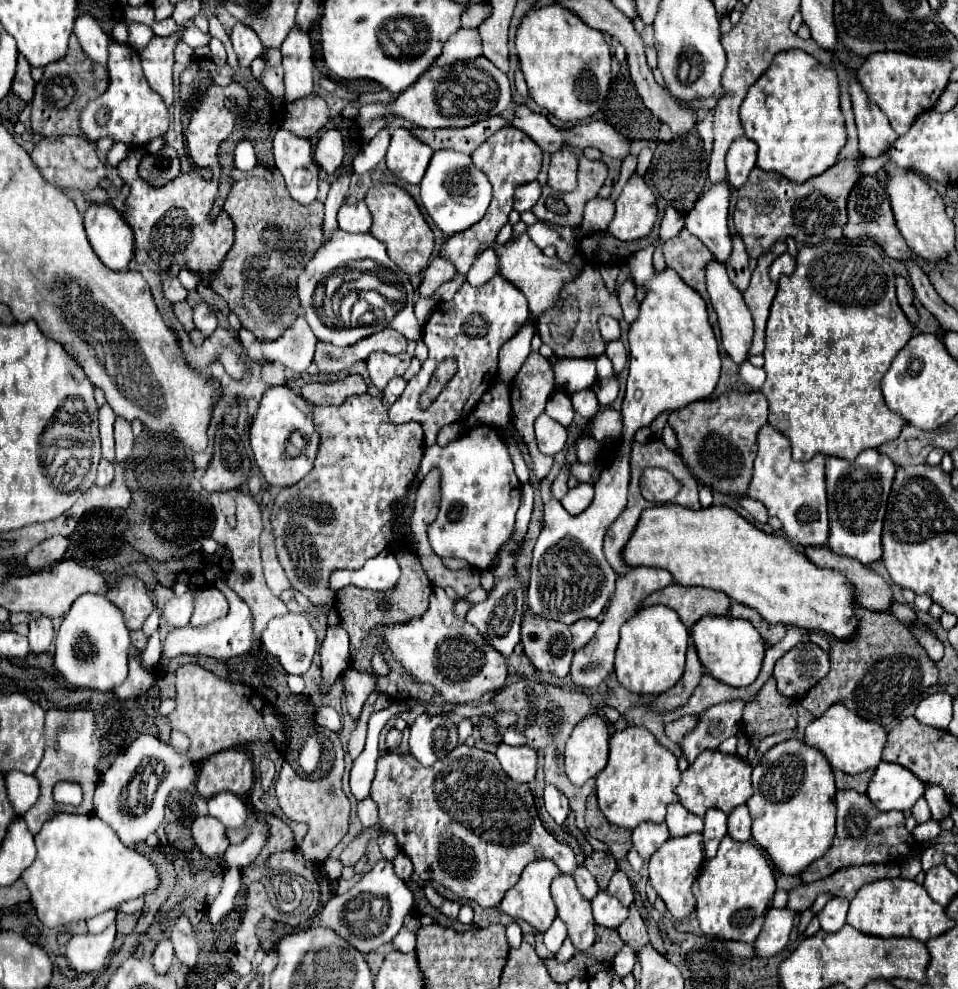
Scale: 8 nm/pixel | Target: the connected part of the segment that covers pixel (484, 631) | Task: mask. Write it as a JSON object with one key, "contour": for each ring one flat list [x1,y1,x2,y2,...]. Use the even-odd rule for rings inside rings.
{"contour":[[520,574,506,580,498,580,494,584,492,596,480,604,474,604,466,614,466,622,476,626,476,630,484,636,484,640,492,644,506,658,514,652,514,646,520,642,520,616,522,616,522,604,524,604,524,590,520,582,522,582]]}

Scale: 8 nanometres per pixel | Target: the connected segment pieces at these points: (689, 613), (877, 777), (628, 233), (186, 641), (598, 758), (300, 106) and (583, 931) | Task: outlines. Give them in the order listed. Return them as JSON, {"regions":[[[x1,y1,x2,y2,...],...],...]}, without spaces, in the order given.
{"regions":[[[670,584,660,592,654,592,650,598,644,600,642,606,652,604,664,604,680,616,686,628,692,628,692,624,702,616,724,616,728,614,730,598,724,592,700,588,700,586,680,586]],[[880,762,868,784,868,798,882,810,908,810,924,794,924,782,900,764]],[[634,172,616,200,616,212,608,224,608,232,618,240,638,240,650,234,656,218,656,198,644,178]],[[218,580,214,584,228,600,230,604,230,610,224,618,212,622,212,624,206,624,206,626,198,626,198,628,192,628,192,626,186,626,182,630,172,630,168,634,168,638,164,640,164,648,162,648,162,654,166,658,174,658,174,656,180,656,180,654,192,654,192,656,198,656,198,654,206,654,206,656,214,656,214,658,220,658,220,660,226,660,226,658,232,658,232,656,240,656,240,654,246,654,252,644,254,644,254,622,252,622,252,610,248,608,248,604,238,598,228,586,226,582]],[[590,714,576,724,566,742,566,774,572,784,582,786,588,778,604,770,608,762,608,740,608,724,598,714]],[[310,94,306,98,300,98,288,104,282,126,292,130,298,136,310,138,310,136,316,136,316,132,324,128,328,118,330,118,330,108,326,100,318,94]],[[556,876,550,886,558,918,568,928,568,938,576,950,588,950,594,942,594,918,590,902,582,898,572,876]]]}

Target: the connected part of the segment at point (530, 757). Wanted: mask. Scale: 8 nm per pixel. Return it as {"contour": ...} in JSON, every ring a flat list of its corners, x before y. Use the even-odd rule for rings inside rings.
{"contour":[[500,744,496,758,514,782,532,782,536,776,536,750,530,746]]}

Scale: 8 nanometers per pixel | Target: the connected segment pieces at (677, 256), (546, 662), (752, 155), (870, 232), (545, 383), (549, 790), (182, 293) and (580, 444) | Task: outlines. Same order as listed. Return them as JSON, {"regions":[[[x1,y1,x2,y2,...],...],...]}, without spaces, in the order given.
{"regions":[[[680,230,680,234,676,238,672,238,672,240,668,240,664,244,664,260,666,260,666,266,668,268,674,268,678,272,678,276,706,300,710,320,714,322,716,314,712,310,710,296,706,292,706,282,704,282,704,266,712,258,714,256,700,242,700,238,696,238,688,230]],[[528,612,522,622,522,646,536,670,550,672,558,678,570,672,574,648,566,624]],[[740,136,732,142,732,146,726,154,728,184,732,188,740,188,748,180,750,170,756,166,756,150,758,150,758,146,746,136]],[[862,176,860,182,856,182,856,186,852,188,852,194,848,194,848,226,844,226,844,236,850,240,868,240,870,238,872,242,882,246,884,252,894,260,902,260,902,258,906,258,906,254,912,254,902,238,900,230,894,224,888,194,876,182,874,176]],[[532,350,530,356,526,358,526,362,522,364,520,372,512,380,512,386,510,386,510,402,512,402,512,424,518,428,518,432,524,436,524,440,528,444,528,452,530,452,530,458,532,458,532,470,534,470,534,476,538,480,542,480,548,474,548,470,552,466,552,458,540,454,538,448,536,448,534,420,544,412,546,400,552,396,552,392,554,392,554,378,552,378,550,362,544,356,540,356,538,350]],[[546,784,544,788,544,804,546,804,546,810,548,814,556,820,556,824,562,824,568,816,568,798,552,784]],[[178,278,164,280,164,284,162,284,162,294,164,294,164,298,166,298,170,304,182,302,182,300,186,300,186,296,188,296,188,292,182,288,182,284,178,282]],[[582,436,578,442,576,442,576,458,580,464,588,464,588,462,594,462,596,456,598,456,598,442,594,438,586,438]]]}

